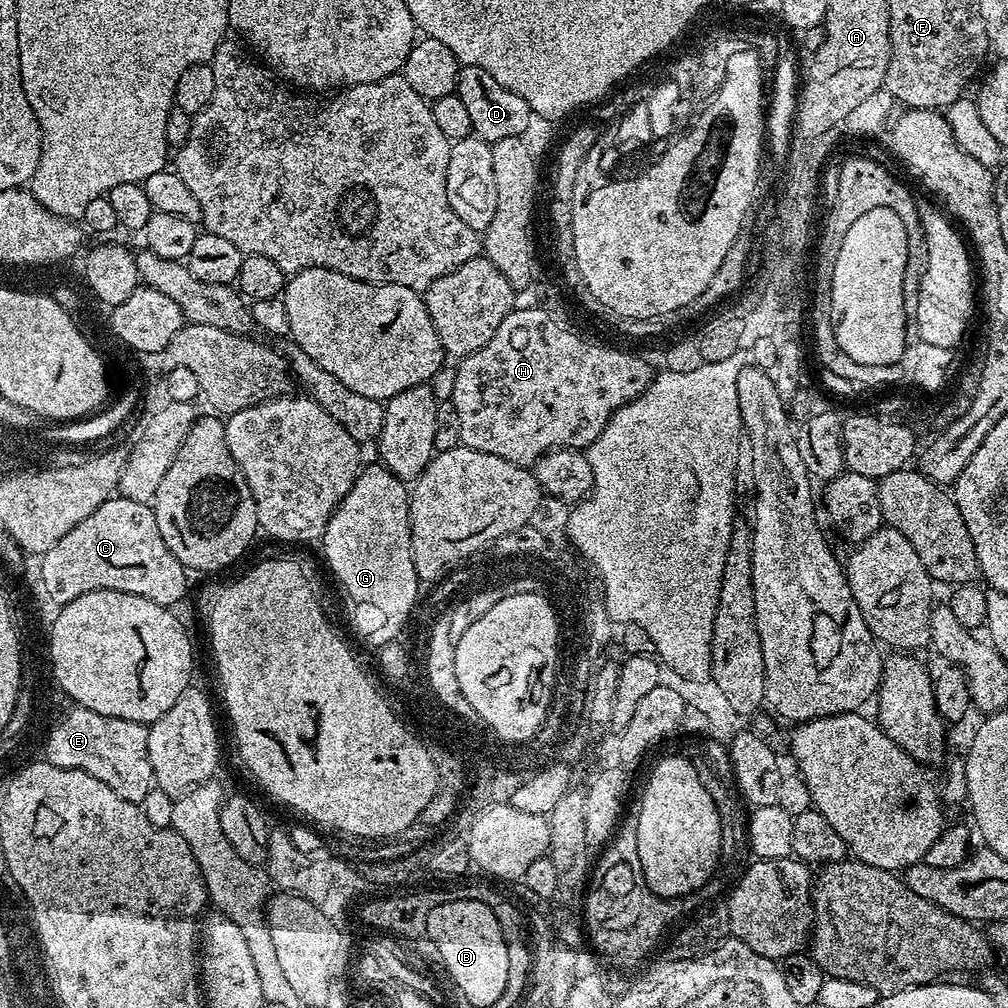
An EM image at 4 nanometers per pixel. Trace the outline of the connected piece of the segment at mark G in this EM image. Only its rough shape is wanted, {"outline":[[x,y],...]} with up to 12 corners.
{"outline":[[365,467],[324,560],[360,636],[400,628],[422,581],[409,485]]}

